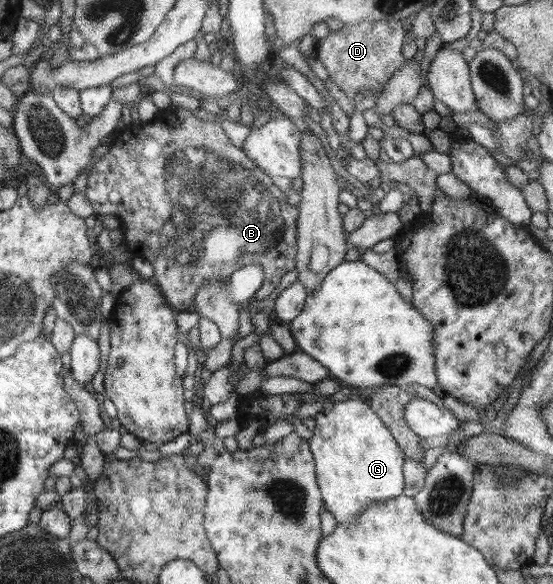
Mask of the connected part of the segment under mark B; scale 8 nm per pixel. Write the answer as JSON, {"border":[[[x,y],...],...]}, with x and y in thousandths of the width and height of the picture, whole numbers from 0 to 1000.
{"border":[[[324,182],[289,187],[284,192],[277,209],[257,211],[255,214],[233,214],[217,226],[210,228],[204,241],[199,245],[199,259],[165,283],[157,320],[154,320],[156,341],[165,348],[174,368],[203,366],[217,378],[219,392],[224,396],[222,416],[228,420],[228,430],[237,432],[241,442],[259,440],[266,443],[280,462],[277,483],[286,491],[289,502],[297,507],[300,517],[311,524],[318,534],[347,533],[349,512],[373,488],[373,483],[398,483],[412,488],[418,471],[443,457],[443,454],[470,454],[476,461],[476,490],[465,498],[458,510],[476,514],[486,509],[503,491],[508,478],[535,455],[535,389],[541,373],[539,354],[532,354],[517,332],[508,329],[505,320],[497,318],[494,303],[477,296],[445,262],[425,252],[418,238],[407,231],[407,224],[396,207],[378,209],[360,204],[349,192]]]}

